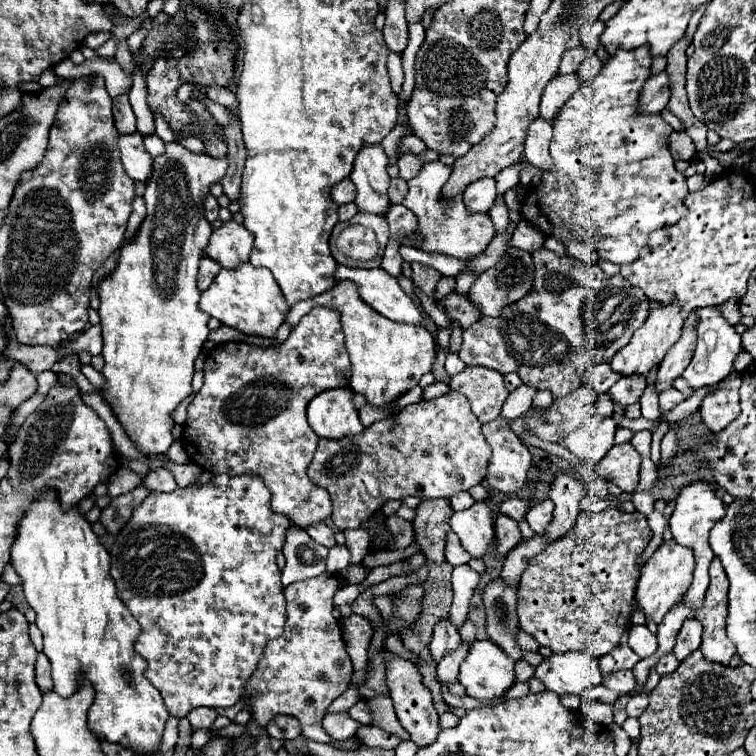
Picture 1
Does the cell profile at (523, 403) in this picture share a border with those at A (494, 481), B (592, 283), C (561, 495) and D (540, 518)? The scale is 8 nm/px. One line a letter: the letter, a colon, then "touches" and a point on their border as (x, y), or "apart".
A: touches (505, 418)
B: touches (530, 386)
C: apart
D: apart

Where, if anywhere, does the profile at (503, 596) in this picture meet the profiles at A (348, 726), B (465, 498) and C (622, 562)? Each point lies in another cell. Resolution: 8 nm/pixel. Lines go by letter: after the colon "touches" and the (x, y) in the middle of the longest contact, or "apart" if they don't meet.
A: apart
B: apart
C: touches (515, 608)

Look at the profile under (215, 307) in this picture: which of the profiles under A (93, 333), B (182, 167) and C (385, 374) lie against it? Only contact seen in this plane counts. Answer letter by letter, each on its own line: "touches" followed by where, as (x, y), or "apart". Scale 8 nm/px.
A: apart
B: touches (201, 309)
C: touches (287, 314)

